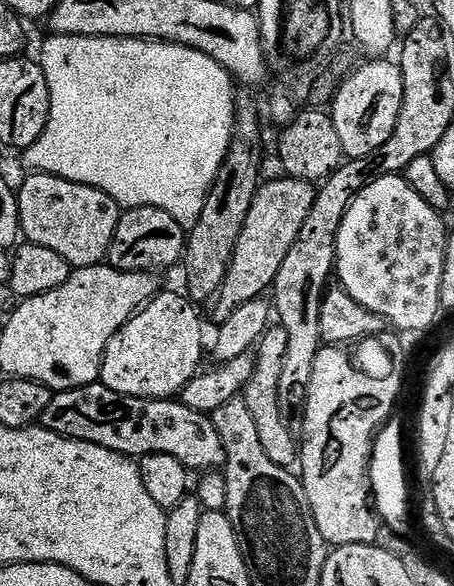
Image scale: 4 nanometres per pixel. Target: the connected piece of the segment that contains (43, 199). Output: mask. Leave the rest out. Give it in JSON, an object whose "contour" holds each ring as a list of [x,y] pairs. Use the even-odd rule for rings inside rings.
{"contour":[[[38,171],[17,189],[21,233],[30,244],[57,251],[72,267],[95,267],[108,256],[119,226],[121,206],[108,193]]]}

